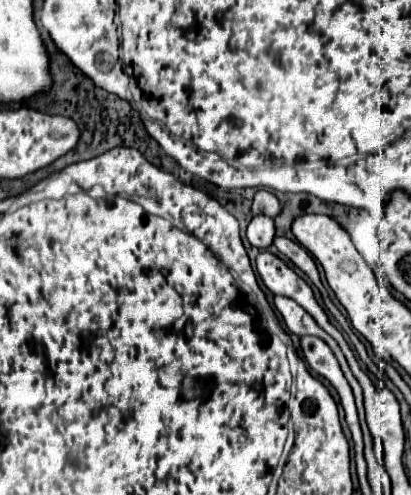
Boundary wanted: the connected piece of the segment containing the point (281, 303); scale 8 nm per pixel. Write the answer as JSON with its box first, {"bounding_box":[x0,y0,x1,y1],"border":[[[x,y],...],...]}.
{"bounding_box":[275,297,365,421],"border":[[[275,297],[275,307],[277,307],[277,311],[281,313],[281,317],[283,317],[283,321],[285,321],[285,325],[287,325],[287,329],[289,329],[291,333],[295,333],[297,337],[303,337],[303,335],[319,337],[319,339],[323,339],[323,341],[331,347],[331,351],[335,353],[335,357],[337,357],[337,361],[339,361],[339,365],[341,365],[341,371],[343,371],[345,379],[349,381],[349,385],[351,385],[351,389],[353,389],[355,403],[357,403],[357,411],[359,411],[359,417],[361,417],[361,421],[363,421],[363,419],[365,419],[365,417],[363,417],[365,411],[363,411],[361,387],[359,387],[357,379],[353,377],[353,373],[351,373],[351,369],[349,369],[349,365],[347,365],[347,361],[345,361],[345,357],[343,357],[339,345],[335,343],[335,339],[329,337],[325,331],[321,331],[321,327],[317,327],[317,323],[313,323],[313,319],[309,319],[309,315],[305,315],[305,311],[301,311],[301,307],[297,307],[297,303],[293,303],[293,299]]]}

